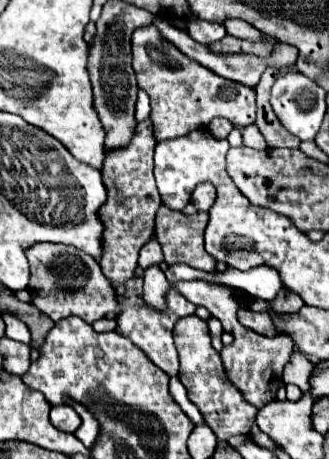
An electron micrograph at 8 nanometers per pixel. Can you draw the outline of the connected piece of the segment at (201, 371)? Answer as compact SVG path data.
M196 315L180 319L174 327L174 343L180 355L180 381L188 391L188 399L200 409L204 421L210 425L214 435L220 441L228 441L228 437L234 435L248 435L258 409L254 405L248 405L242 393L228 381L220 353L210 345L208 323Z

